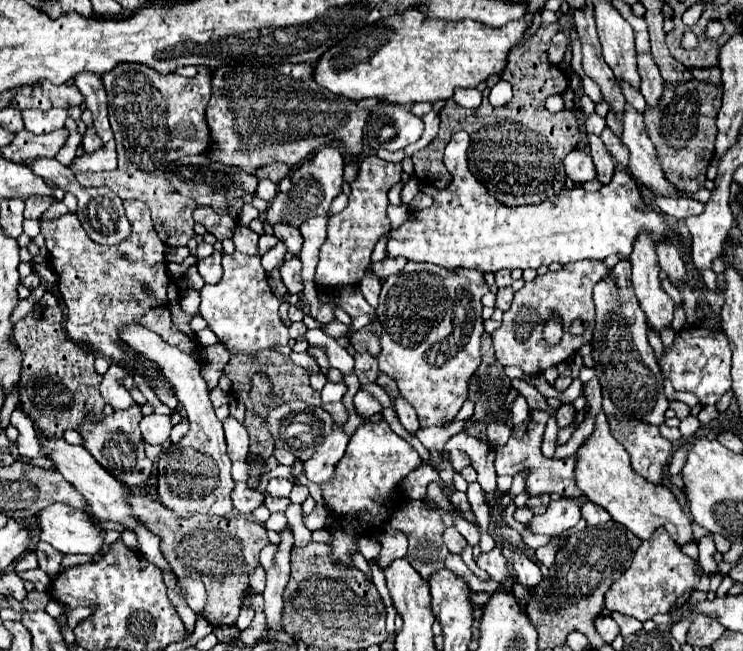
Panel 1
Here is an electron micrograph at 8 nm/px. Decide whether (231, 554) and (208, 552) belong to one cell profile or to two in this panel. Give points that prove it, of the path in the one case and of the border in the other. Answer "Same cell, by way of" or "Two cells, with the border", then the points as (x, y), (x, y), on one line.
Same cell, by way of (219, 557)

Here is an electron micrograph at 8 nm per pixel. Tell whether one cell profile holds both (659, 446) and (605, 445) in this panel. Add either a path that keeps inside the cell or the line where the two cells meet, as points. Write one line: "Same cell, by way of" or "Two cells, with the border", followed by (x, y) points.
Two cells, with the border (608, 418), (612, 436), (629, 453), (630, 462), (635, 473), (644, 477), (653, 485), (664, 486)

